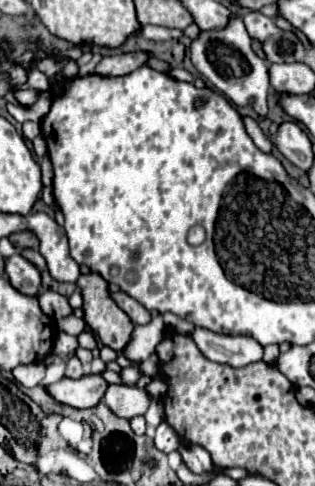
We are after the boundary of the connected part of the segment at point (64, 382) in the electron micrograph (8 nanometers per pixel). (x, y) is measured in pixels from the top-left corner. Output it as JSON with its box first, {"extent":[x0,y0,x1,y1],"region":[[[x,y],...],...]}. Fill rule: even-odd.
{"extent":[46,376,108,408],"region":[[[82,376],[78,380],[62,378],[56,384],[46,386],[46,390],[60,402],[72,408],[94,408],[102,402],[108,382],[102,376]]]}

